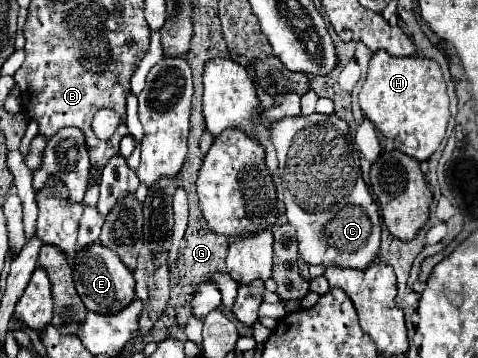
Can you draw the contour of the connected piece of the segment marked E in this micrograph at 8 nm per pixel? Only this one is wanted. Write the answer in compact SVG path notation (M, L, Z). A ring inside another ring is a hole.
M91 244L77 254L73 262L73 282L85 308L97 314L117 314L135 300L133 272L119 262L117 254L111 254L111 250L99 244Z

